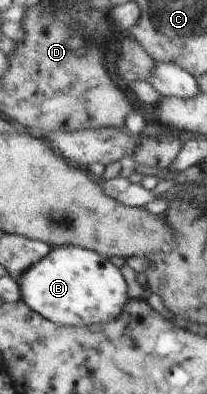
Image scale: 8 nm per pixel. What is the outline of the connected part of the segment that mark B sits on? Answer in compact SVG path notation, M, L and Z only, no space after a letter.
M58 246L17 280L22 300L57 325L103 326L121 317L130 303L129 281L107 256L79 246Z

